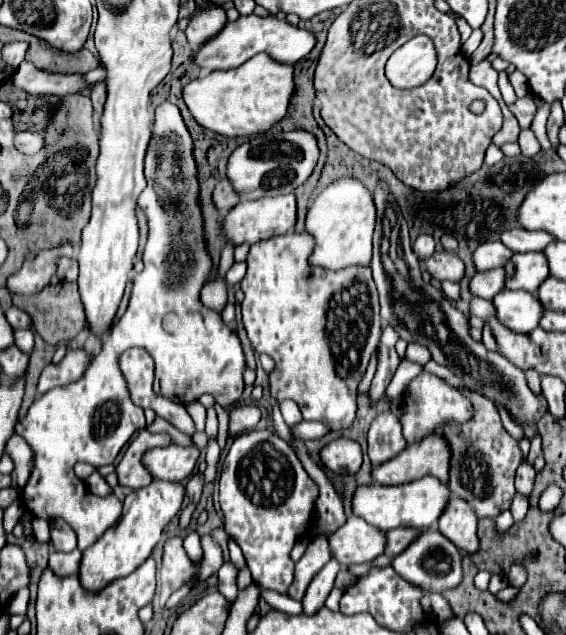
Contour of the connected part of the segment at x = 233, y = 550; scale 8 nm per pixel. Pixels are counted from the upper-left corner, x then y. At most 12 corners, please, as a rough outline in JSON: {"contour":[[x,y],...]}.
{"contour":[[228,539],[231,562],[240,571],[246,564],[241,548]]}

